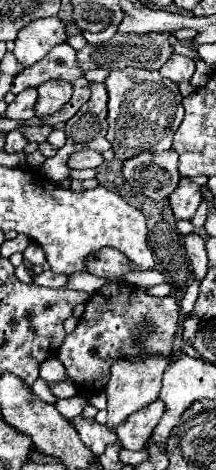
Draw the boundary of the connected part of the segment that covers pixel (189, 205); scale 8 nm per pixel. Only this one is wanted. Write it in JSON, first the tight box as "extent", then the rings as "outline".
{"extent":[170,177,200,219],"outline":[[[182,177],[174,193],[170,195],[170,205],[178,219],[192,219],[200,205],[200,187]]]}

